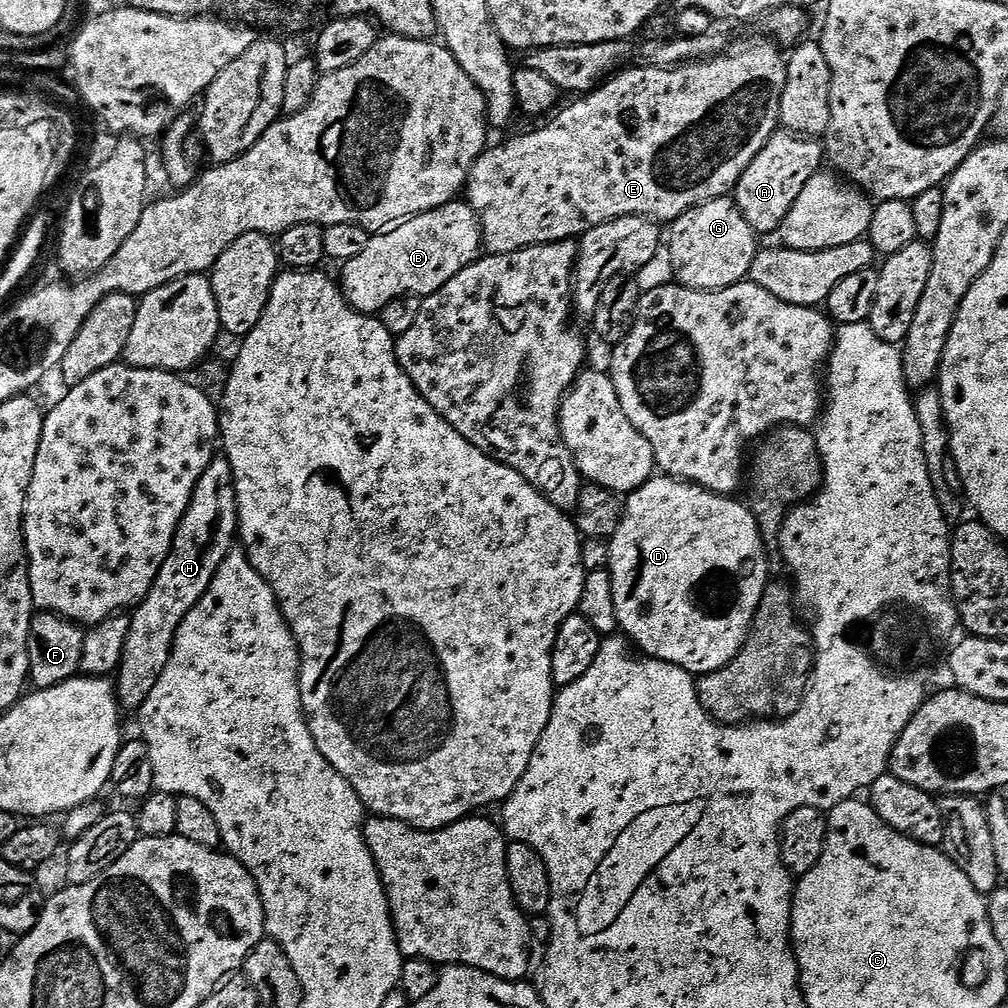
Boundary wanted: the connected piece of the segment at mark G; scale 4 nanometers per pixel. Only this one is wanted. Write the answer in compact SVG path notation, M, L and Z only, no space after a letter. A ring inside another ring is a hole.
M723 196L717 200L708 200L691 208L677 220L671 221L672 237L667 237L666 247L670 250L670 258L674 258L675 283L684 285L685 288L713 292L729 288L735 284L743 284L748 280L750 266L754 266L754 258L758 251L758 233L742 218L735 199Z

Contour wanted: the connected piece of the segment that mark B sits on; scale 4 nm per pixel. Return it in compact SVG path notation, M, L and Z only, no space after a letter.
M463 199L411 216L373 235L366 250L350 258L339 269L338 283L346 302L356 312L379 314L386 302L399 296L425 297L442 290L454 274L480 259L484 248L484 226L480 215Z

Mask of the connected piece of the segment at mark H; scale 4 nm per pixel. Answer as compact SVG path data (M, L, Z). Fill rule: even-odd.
M220 454L212 459L210 466L206 466L202 478L198 478L190 506L174 534L170 554L166 554L166 562L162 562L162 570L158 570L158 578L154 578L154 586L150 586L150 594L146 594L143 602L137 604L131 613L126 650L122 650L122 662L114 676L116 699L125 713L139 713L146 698L150 698L150 690L154 690L158 678L162 678L166 662L170 662L178 626L182 626L186 614L194 610L202 594L210 590L214 574L222 566L226 554L232 552L239 527L232 467L228 457Z

